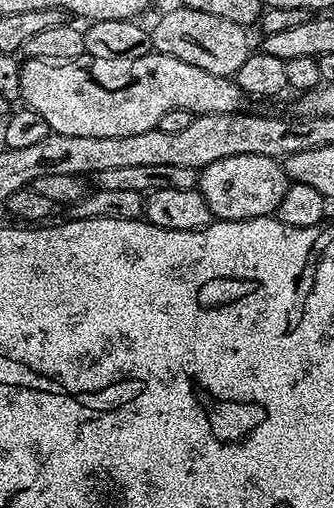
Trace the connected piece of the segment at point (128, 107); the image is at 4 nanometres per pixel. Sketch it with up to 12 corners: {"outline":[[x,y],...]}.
{"outline":[[150,52],[21,62],[63,136],[131,136],[163,112],[236,114],[245,93]]}

